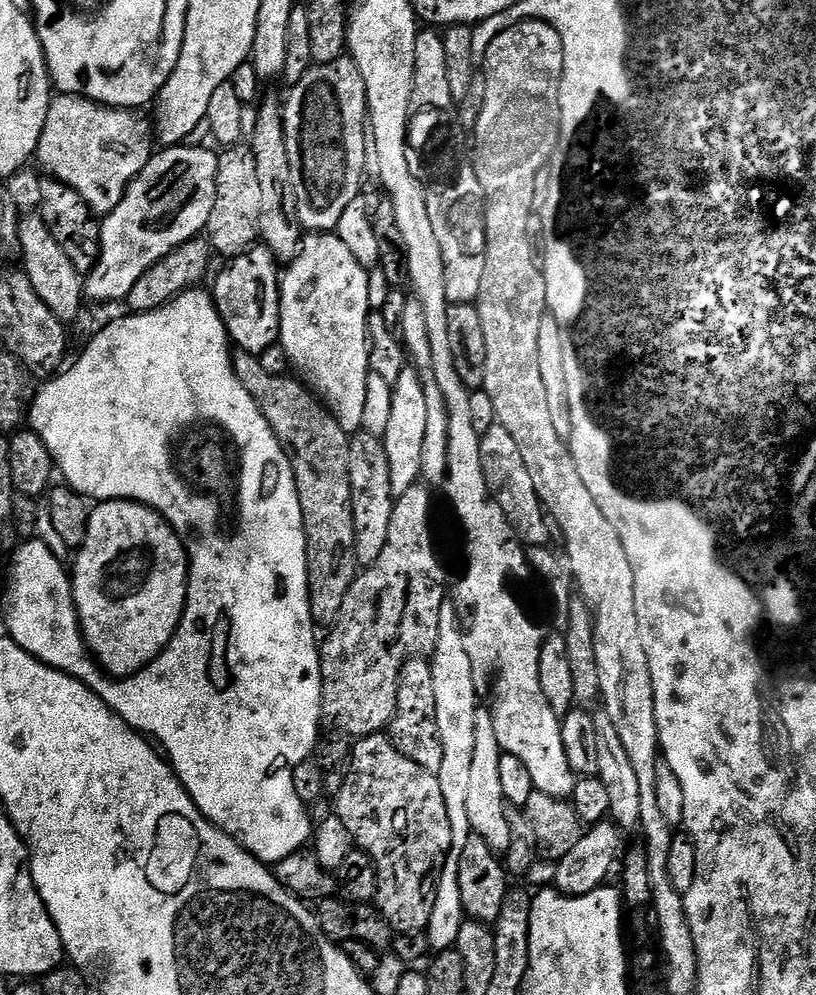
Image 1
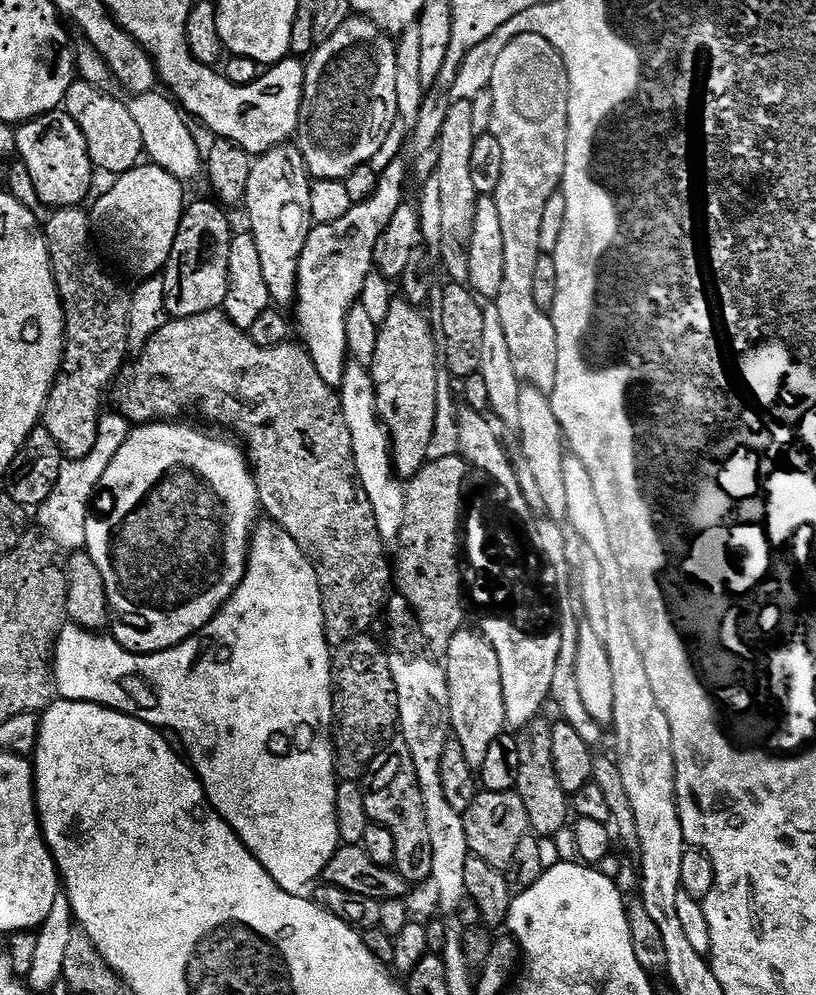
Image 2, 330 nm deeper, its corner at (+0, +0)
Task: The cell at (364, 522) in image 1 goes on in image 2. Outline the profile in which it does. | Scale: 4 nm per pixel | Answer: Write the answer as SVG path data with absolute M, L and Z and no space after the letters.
M400 298L393 299L386 322L379 325L379 329L378 346L370 365L376 387L376 408L392 437L396 474L401 481L407 482L433 455L436 411L440 408L440 380L436 377L438 340L427 318L410 301Z

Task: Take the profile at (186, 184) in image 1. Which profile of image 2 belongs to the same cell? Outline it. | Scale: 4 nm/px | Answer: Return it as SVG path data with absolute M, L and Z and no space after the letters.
M151 162L141 163L139 166L131 168L129 172L122 172L117 175L114 186L102 194L91 205L90 220L95 231L100 232L112 243L114 251L120 255L120 260L124 264L129 264L139 275L144 278L152 278L163 273L170 258L170 250L174 250L174 238L178 234L180 219L186 207L184 200L185 185L174 174L162 170Z

